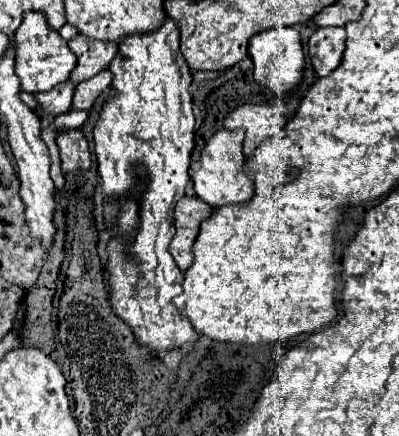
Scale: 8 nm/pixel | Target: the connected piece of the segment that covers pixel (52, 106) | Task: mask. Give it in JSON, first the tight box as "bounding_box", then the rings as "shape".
{"bounding_box":[33,81,75,121],"shape":[[[65,81],[47,93],[35,95],[35,99],[37,99],[37,107],[33,109],[35,115],[39,115],[41,121],[51,121],[53,117],[57,117],[61,113],[67,113],[73,103],[73,91],[75,91],[75,87],[69,81]]]}

